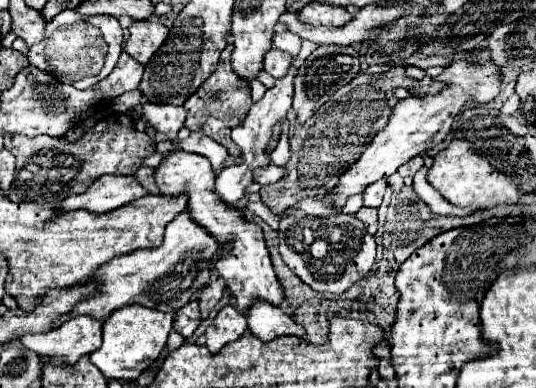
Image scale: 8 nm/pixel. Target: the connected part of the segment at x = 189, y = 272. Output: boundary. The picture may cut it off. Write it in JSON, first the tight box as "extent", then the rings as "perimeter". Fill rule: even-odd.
{"extent":[56,212,220,326],"perimeter":[[[180,212],[168,226],[164,234],[164,242],[160,248],[154,250],[136,250],[126,256],[118,256],[104,264],[92,280],[100,284],[100,292],[94,298],[88,298],[72,308],[72,312],[56,322],[60,326],[64,320],[76,314],[90,314],[94,318],[108,318],[110,312],[122,308],[124,304],[140,304],[154,310],[180,310],[188,304],[198,290],[202,290],[210,282],[210,266],[208,260],[218,250],[220,242],[214,236],[196,224],[192,216]]]}

